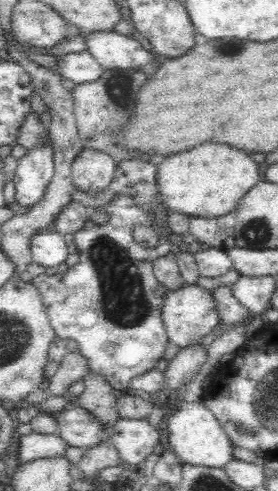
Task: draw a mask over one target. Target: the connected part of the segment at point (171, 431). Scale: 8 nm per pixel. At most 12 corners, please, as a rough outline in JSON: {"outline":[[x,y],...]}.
{"outline":[[180,398],[166,428],[184,463],[223,468],[233,443],[202,401]]}

